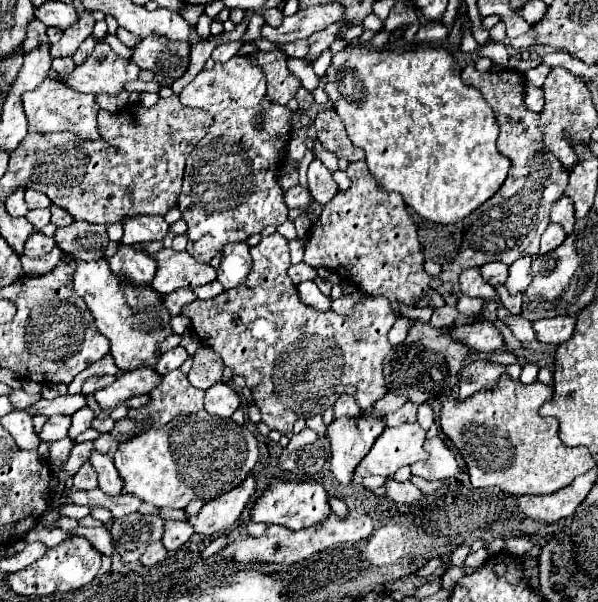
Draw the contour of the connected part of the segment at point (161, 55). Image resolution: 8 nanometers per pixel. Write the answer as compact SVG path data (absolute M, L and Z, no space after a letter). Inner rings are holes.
M148 36L132 48L132 62L142 70L152 70L162 78L176 80L186 72L190 46L186 42L172 44L166 38Z

